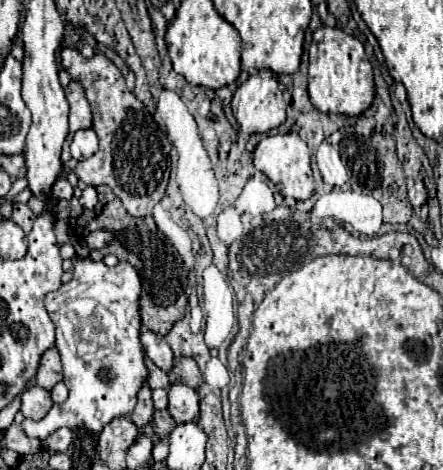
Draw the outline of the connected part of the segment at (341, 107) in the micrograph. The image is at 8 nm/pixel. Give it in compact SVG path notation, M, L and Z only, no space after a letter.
M320 27L312 35L316 45L316 63L310 63L310 99L316 109L324 113L342 113L342 115L360 115L372 105L374 99L374 77L372 65L364 53L364 45L346 35L342 29Z

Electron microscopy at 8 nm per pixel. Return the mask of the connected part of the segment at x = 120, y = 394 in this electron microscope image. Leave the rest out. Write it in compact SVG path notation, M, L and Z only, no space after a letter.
M78 257L74 261L74 277L70 283L64 283L58 291L48 293L44 299L44 305L48 309L48 315L52 323L56 325L56 349L62 357L62 375L64 383L70 389L70 395L64 403L52 405L52 409L38 421L24 419L22 427L28 437L46 439L60 427L76 429L82 427L84 431L98 435L112 419L130 415L136 405L136 397L140 387L144 385L148 377L148 369L144 365L144 349L140 343L140 277L136 269L120 261L114 267L104 265L102 261L90 261L88 257Z

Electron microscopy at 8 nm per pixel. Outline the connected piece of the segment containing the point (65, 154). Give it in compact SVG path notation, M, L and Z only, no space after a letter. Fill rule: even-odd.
M70 81L66 91L66 99L69 103L69 134L62 148L62 161L66 163L72 155L70 155L70 143L72 135L78 129L86 129L92 127L92 111L88 105L88 99L84 95L84 87L78 81Z

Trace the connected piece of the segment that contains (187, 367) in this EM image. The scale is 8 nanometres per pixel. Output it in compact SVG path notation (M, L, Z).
M182 357L182 359L174 361L174 369L168 373L168 377L170 377L170 383L184 383L184 385L196 389L200 383L200 369L198 369L196 361Z

